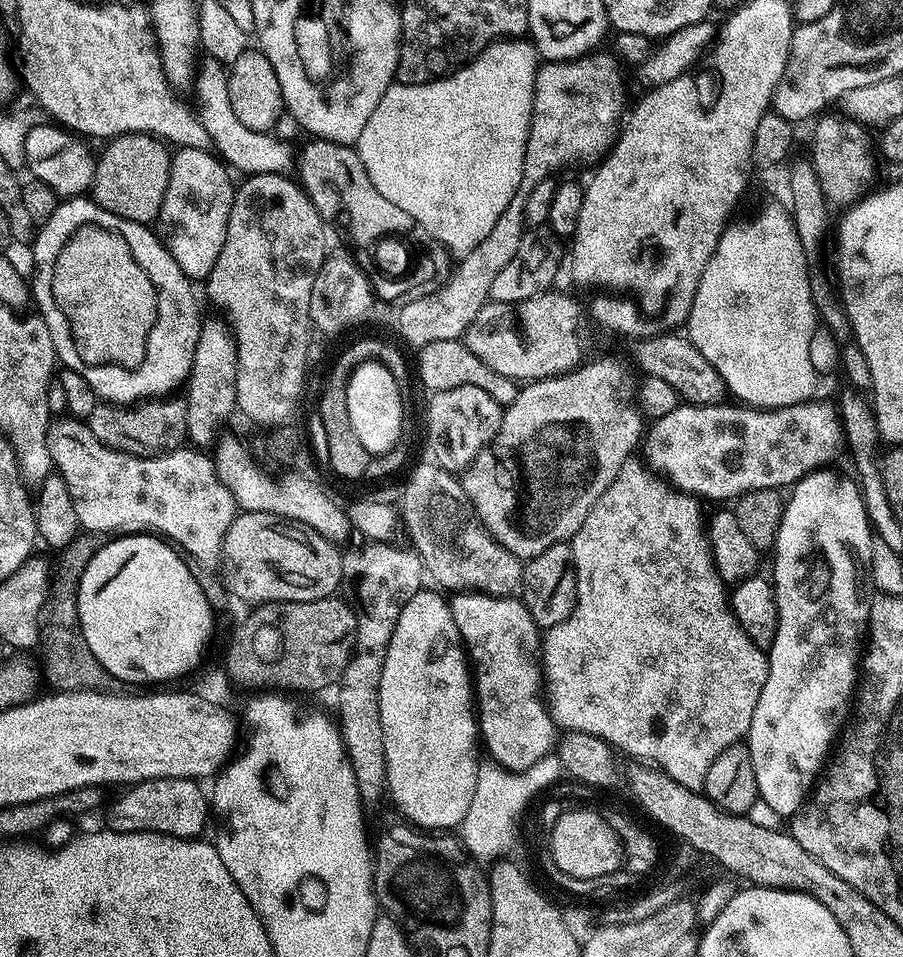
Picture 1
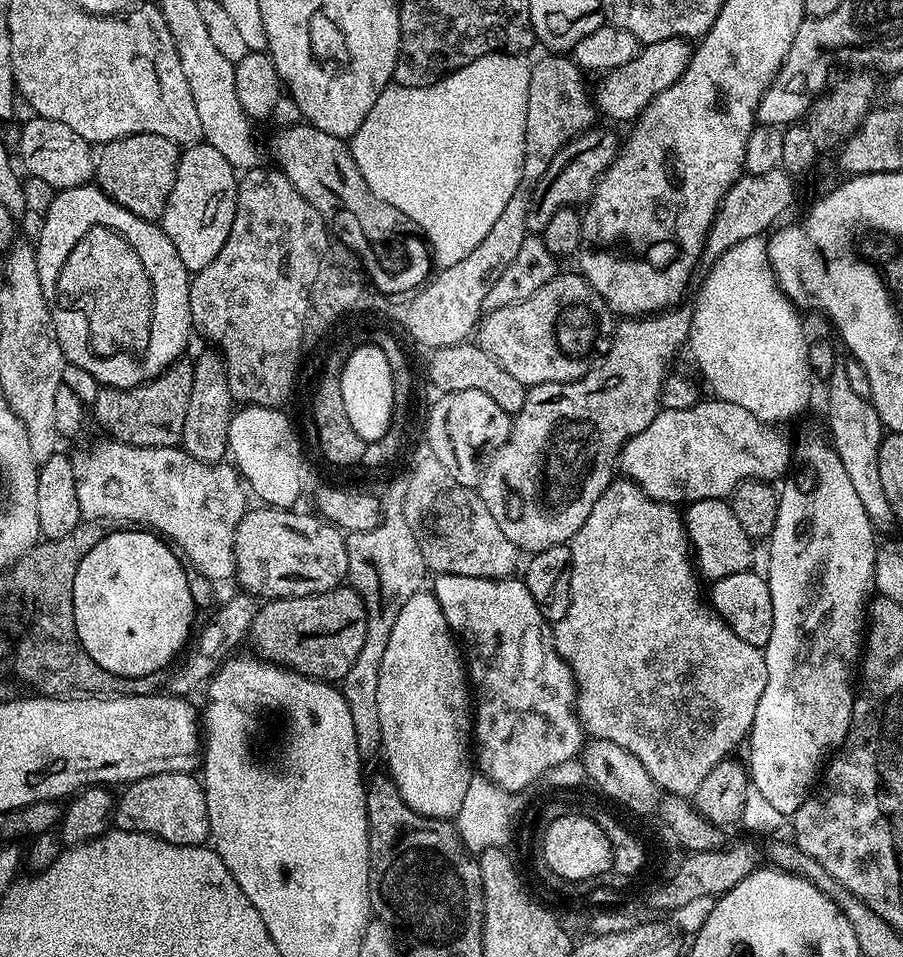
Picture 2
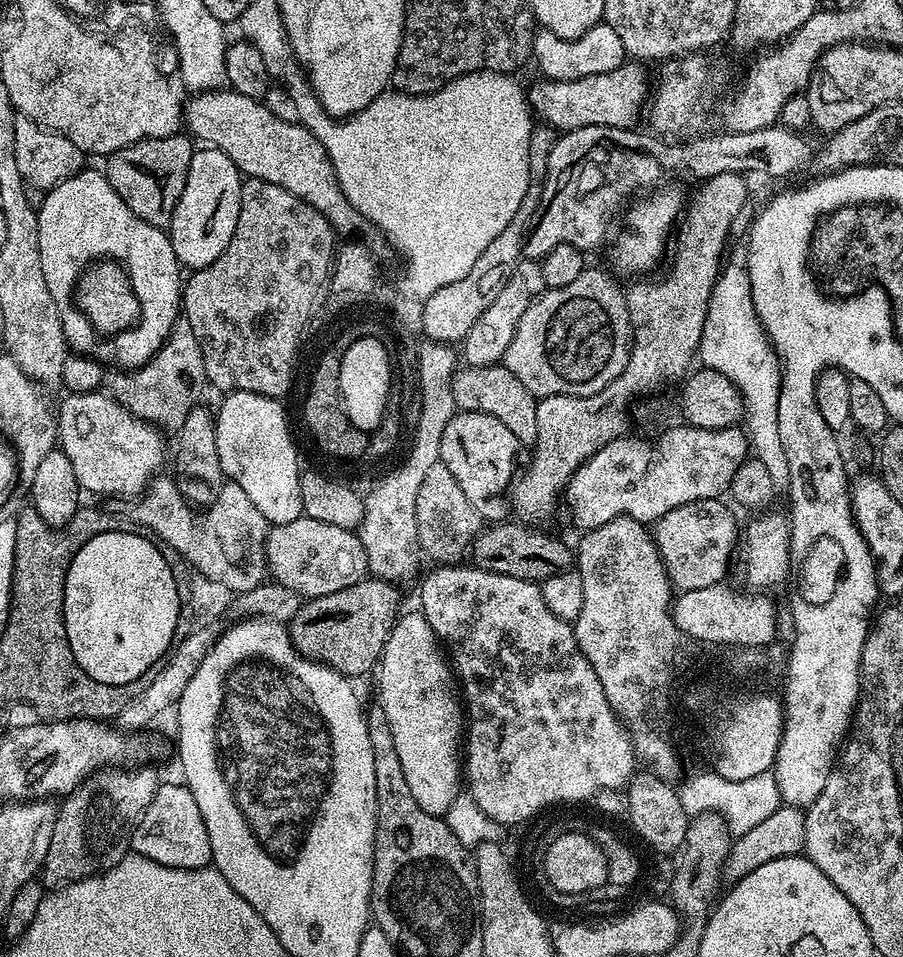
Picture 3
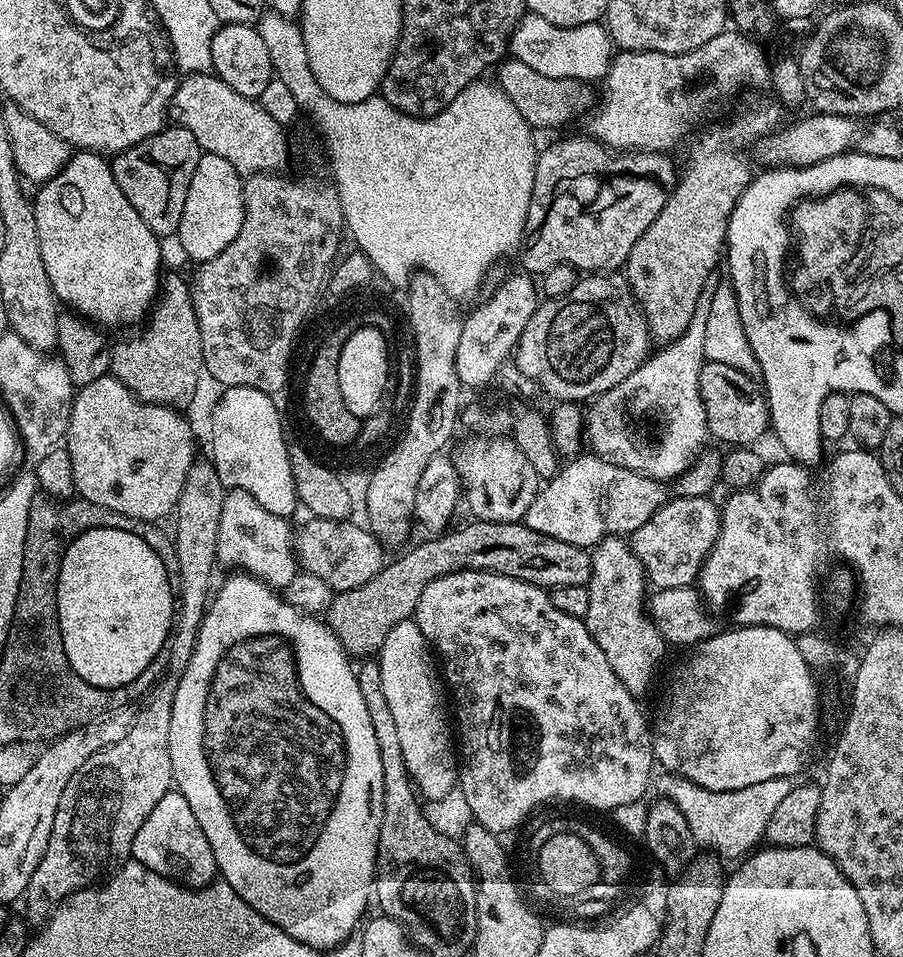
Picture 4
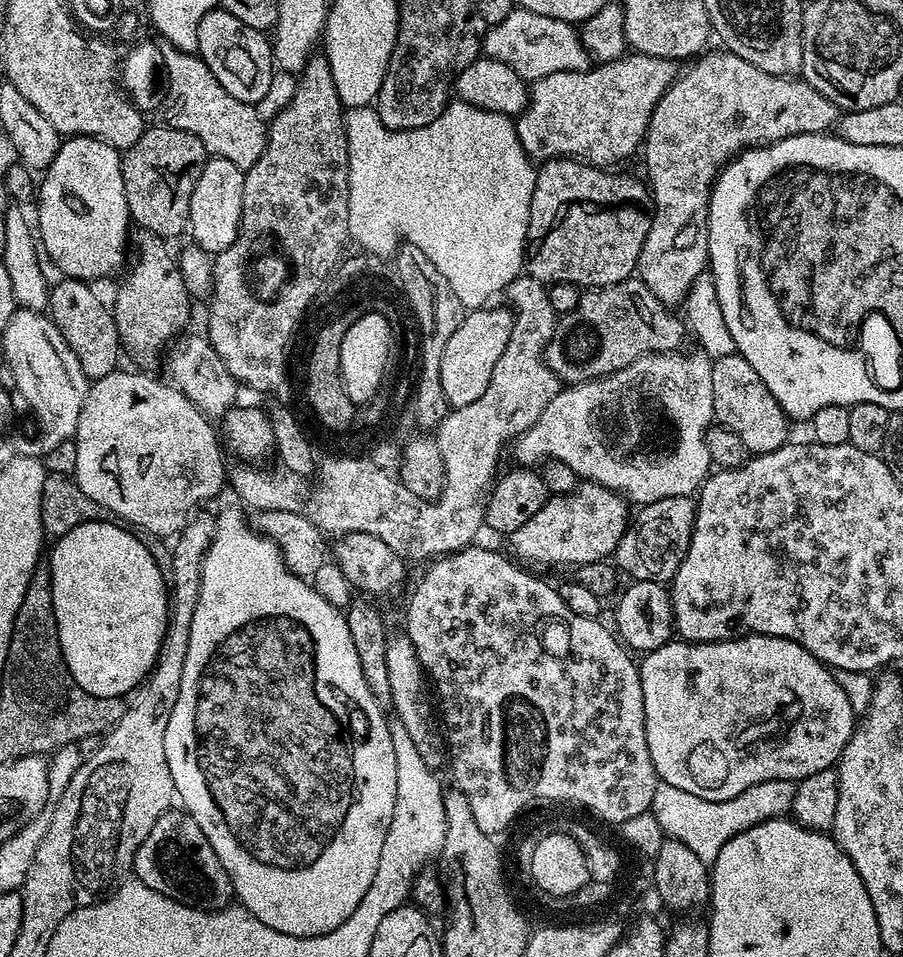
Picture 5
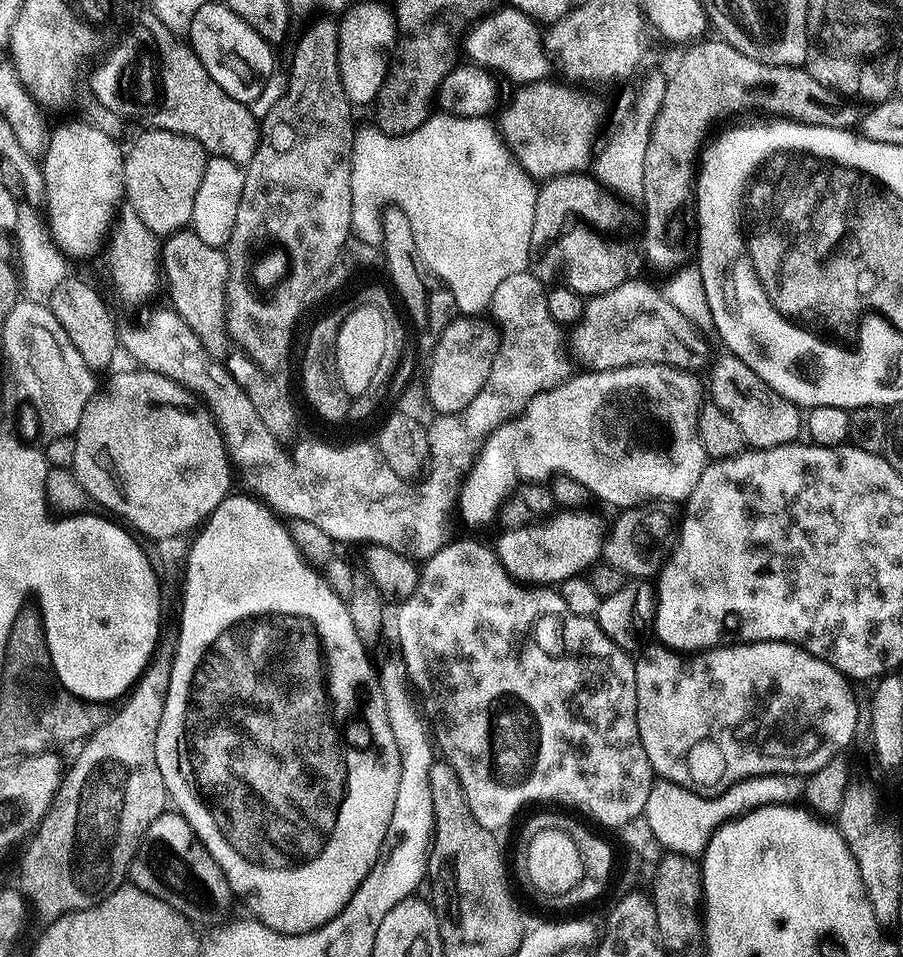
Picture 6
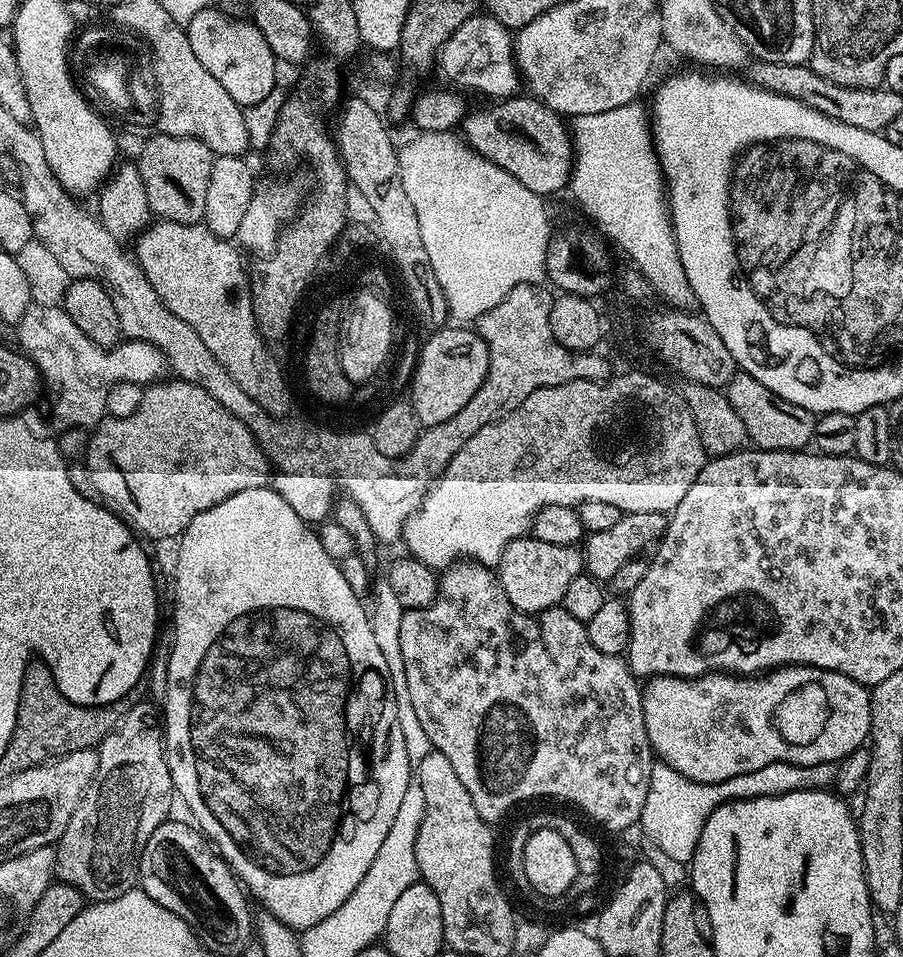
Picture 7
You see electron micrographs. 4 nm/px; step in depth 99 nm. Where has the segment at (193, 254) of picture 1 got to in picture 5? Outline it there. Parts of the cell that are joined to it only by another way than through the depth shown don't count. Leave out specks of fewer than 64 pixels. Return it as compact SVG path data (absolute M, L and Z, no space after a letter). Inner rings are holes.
M211 157L202 166L202 174L198 178L198 186L194 186L194 194L190 194L190 236L199 248L210 254L226 250L240 234L244 173L245 169L234 166L234 162L226 162L226 158Z

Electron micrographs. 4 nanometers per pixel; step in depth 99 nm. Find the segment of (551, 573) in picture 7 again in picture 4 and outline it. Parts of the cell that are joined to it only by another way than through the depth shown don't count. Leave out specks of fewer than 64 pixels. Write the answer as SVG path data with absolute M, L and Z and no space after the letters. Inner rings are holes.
M577 454L561 463L556 475L541 487L534 502L530 502L530 510L526 510L522 521L530 530L591 549L608 536L636 532L642 522L665 504L665 485L661 481L624 468L603 456L584 455Z

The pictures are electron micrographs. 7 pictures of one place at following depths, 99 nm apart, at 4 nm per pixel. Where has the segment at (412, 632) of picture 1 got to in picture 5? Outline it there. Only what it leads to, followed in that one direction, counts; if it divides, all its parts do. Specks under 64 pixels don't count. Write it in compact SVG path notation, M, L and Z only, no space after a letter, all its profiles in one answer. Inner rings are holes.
M407 634L389 635L386 646L386 663L388 663L390 673L390 694L392 695L392 708L396 712L395 715L406 726L406 730L410 730L410 738L414 738L414 746L418 746L418 754L422 754L428 767L433 770L439 769L439 764L443 760L445 763L446 760L446 744L438 731L438 724L434 719L434 708L432 712L427 698L424 697L426 673L418 662L414 642L410 642ZM432 716L434 721L432 721Z

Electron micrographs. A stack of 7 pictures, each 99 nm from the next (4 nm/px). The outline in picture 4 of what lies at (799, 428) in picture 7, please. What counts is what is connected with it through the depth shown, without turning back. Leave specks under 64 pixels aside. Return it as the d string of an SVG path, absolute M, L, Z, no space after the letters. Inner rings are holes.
M708 360L702 366L698 386L713 441L721 440L724 446L752 446L763 432L769 431L768 402L761 385L757 381L755 384L752 379L749 373L726 366L726 362Z

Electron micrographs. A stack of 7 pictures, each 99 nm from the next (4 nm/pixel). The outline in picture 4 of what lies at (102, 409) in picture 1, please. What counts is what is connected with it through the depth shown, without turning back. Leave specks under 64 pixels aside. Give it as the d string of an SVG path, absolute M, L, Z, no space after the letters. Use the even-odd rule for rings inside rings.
M163 277L158 299L143 328L144 332L137 336L111 345L111 375L121 380L137 400L184 410L195 398L200 388L200 376L204 372L202 334L198 330L198 314L194 314L192 290L187 279Z

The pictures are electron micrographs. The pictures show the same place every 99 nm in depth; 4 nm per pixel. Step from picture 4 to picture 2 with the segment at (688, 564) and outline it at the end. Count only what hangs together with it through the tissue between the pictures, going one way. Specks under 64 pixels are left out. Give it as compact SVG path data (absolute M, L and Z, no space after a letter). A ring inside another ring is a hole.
M727 499L696 500L683 509L682 519L694 553L695 567L703 579L705 576L705 581L721 580L730 574L747 572L753 567L753 537L742 530L742 522L734 518L734 510Z

